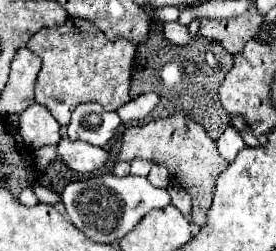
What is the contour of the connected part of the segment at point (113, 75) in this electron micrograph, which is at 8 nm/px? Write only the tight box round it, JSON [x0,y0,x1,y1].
[27,17,137,125]

